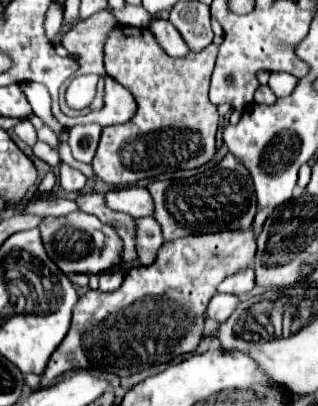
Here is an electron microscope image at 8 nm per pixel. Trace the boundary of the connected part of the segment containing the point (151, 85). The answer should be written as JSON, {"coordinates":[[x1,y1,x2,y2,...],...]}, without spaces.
{"coordinates":[[117,25,111,31,105,43,105,69,113,69,113,77,119,75,123,69,129,69,129,91,133,93,139,109,131,121,123,125,103,127,95,159,91,163,101,181,113,187,131,185,141,179,157,179,159,175,177,169,201,167,215,155,215,133,219,127,219,115,217,115,217,107,209,101,207,91,209,91,209,79,213,73,217,49,219,47,211,43,199,53,187,53,185,57,173,59,159,47,159,43,155,43,155,39,147,29]]}

